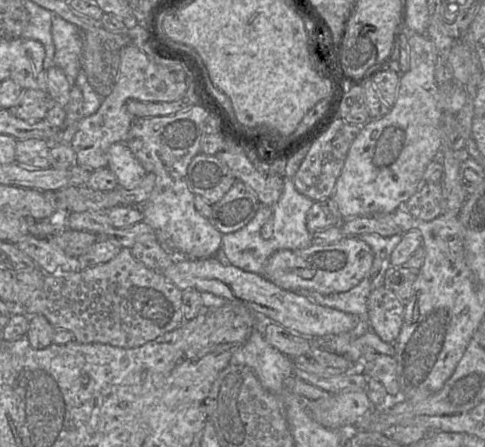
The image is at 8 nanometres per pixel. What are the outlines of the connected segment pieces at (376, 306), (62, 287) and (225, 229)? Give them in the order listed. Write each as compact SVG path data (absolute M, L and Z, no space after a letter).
M381 286L371 292L367 302L371 330L386 343L393 343L403 324L405 303L393 291Z
M122 248L110 261L93 268L70 273L47 274L41 289L23 306L28 316L41 314L56 330L68 330L79 343L103 343L121 348L135 348L155 340L184 322L182 290L160 273L136 260L130 248Z
M236 180L229 191L212 205L211 223L223 235L229 234L247 225L259 207L256 195Z

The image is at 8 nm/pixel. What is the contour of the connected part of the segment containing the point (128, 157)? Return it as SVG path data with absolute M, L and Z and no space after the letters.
M116 142L109 147L107 161L120 188L135 188L147 173L125 142Z

